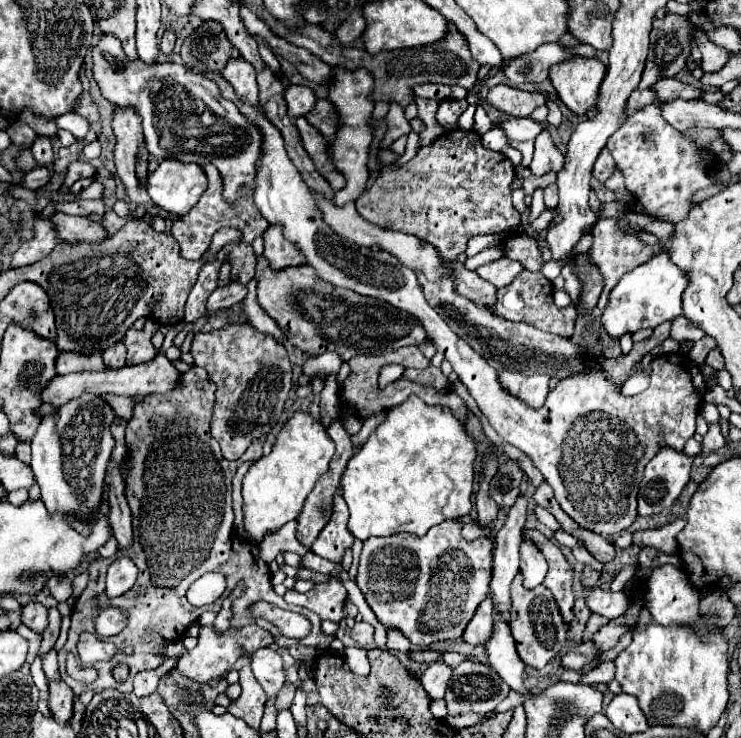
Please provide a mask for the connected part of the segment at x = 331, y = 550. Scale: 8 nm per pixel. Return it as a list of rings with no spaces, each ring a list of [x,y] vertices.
[[[338,489],[338,493],[334,495],[332,519],[322,529],[322,533],[318,535],[318,539],[314,541],[310,551],[332,563],[342,563],[344,551],[350,549],[354,543],[354,537],[346,529],[346,521],[348,521],[348,509],[346,509],[346,503],[342,501],[340,489]]]

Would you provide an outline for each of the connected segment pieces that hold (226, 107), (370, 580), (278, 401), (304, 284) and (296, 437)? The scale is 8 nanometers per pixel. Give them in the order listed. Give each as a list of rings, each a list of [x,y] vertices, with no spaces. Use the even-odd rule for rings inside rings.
[[[102,35],[98,43],[92,45],[92,77],[100,87],[102,97],[106,97],[114,105],[134,105],[138,115],[142,117],[144,139],[148,153],[158,159],[178,159],[186,163],[214,163],[224,181],[224,195],[228,201],[236,201],[242,195],[252,195],[256,187],[256,159],[260,153],[262,135],[254,125],[246,123],[246,117],[238,113],[238,107],[224,97],[218,97],[218,89],[210,85],[202,75],[186,69],[180,63],[158,63],[154,69],[150,65],[142,65],[142,61],[126,61],[122,53],[122,45],[114,35]]]
[[[458,519],[444,521],[430,529],[424,537],[398,533],[394,537],[372,537],[364,543],[356,585],[364,593],[366,603],[376,613],[386,629],[396,629],[410,639],[412,645],[426,647],[436,641],[460,639],[466,625],[476,613],[476,607],[488,597],[488,583],[492,577],[492,549],[494,541],[482,537],[466,541],[462,537],[462,523]]]
[[[232,323],[208,333],[196,333],[190,353],[194,365],[206,369],[210,379],[218,385],[210,429],[212,437],[220,443],[224,457],[236,461],[252,439],[270,433],[280,421],[292,387],[288,351],[272,335],[258,333],[248,323]]]
[[[258,257],[256,279],[260,307],[280,325],[292,345],[302,351],[314,355],[336,351],[342,361],[350,361],[362,353],[388,353],[406,345],[422,345],[430,341],[426,329],[414,315],[406,311],[402,313],[380,299],[334,287],[328,281],[322,281],[310,265],[274,273],[270,265]]]
[[[296,411],[294,417],[282,427],[272,447],[272,453],[260,457],[242,479],[244,497],[244,529],[250,541],[258,543],[268,533],[274,533],[288,521],[296,519],[304,499],[314,487],[316,479],[328,471],[328,463],[334,455],[334,443],[328,439],[326,429],[304,411]]]

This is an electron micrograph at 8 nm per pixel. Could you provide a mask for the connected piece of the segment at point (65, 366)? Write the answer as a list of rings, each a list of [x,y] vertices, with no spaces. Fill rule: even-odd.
[[[58,353],[56,357],[56,373],[76,373],[76,371],[102,371],[102,357],[94,353],[94,357],[82,357],[76,353]]]

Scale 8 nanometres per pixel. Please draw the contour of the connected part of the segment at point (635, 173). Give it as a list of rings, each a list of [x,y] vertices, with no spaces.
[[[652,103],[628,117],[618,133],[610,137],[606,147],[616,159],[616,165],[624,171],[626,189],[646,207],[650,215],[658,215],[670,223],[686,217],[692,209],[690,197],[708,187],[714,177],[714,167],[700,161],[702,149],[680,131],[670,129],[670,125],[658,117],[658,103]]]

